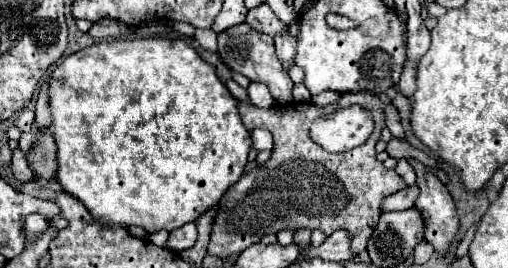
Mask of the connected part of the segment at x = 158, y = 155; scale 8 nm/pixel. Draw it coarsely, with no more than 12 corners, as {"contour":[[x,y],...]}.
{"contour":[[184,39],[95,43],[51,75],[63,189],[173,231],[251,133]]}

